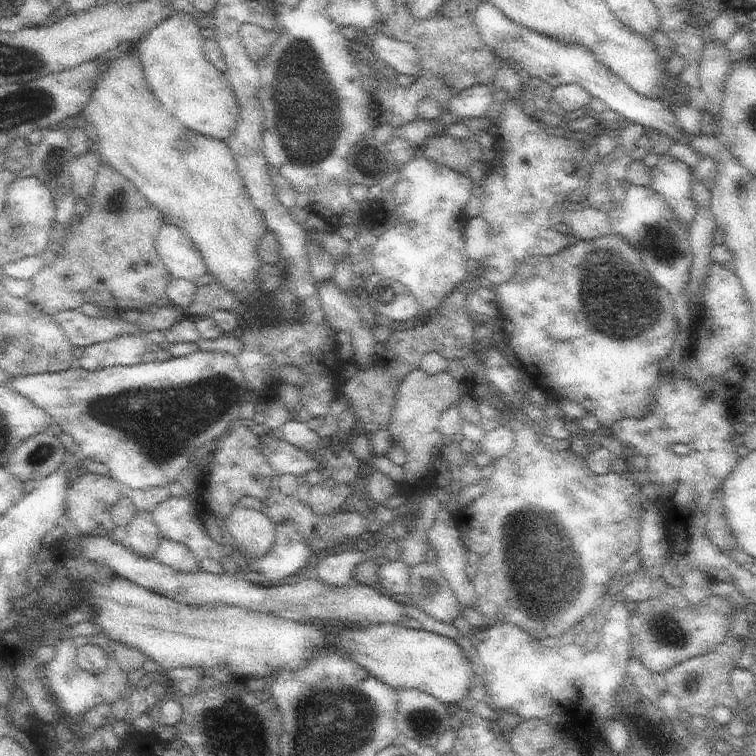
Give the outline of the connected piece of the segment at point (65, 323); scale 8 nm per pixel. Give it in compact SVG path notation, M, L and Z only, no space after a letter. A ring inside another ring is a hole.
M65 310L54 314L54 320L62 327L73 346L86 348L122 335L132 335L138 329L137 323L122 318L89 317L81 310Z

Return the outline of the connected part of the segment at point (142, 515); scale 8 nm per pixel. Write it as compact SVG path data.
M136 511L127 526L123 543L138 554L154 557L158 550L161 532L150 511Z

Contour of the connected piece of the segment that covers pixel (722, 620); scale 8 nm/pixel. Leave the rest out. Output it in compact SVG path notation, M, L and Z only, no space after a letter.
M670 586L659 597L644 600L639 603L637 610L633 611L630 619L631 628L631 658L640 660L651 673L658 677L664 676L671 668L692 657L706 654L717 649L726 642L735 624L736 604L730 598L722 595L710 595L708 600L700 607L694 608L684 596L682 588Z

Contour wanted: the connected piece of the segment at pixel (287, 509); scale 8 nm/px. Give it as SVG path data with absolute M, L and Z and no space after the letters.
M274 474L272 477L271 487L269 490L269 498L262 501L267 506L266 514L277 524L291 523L296 531L298 531L304 540L310 545L311 550L328 550L336 544L344 544L344 542L356 542L362 540L362 534L373 527L373 522L366 520L366 516L361 509L344 511L336 516L316 514L310 505L299 501L296 496L291 497L279 489L279 475Z

